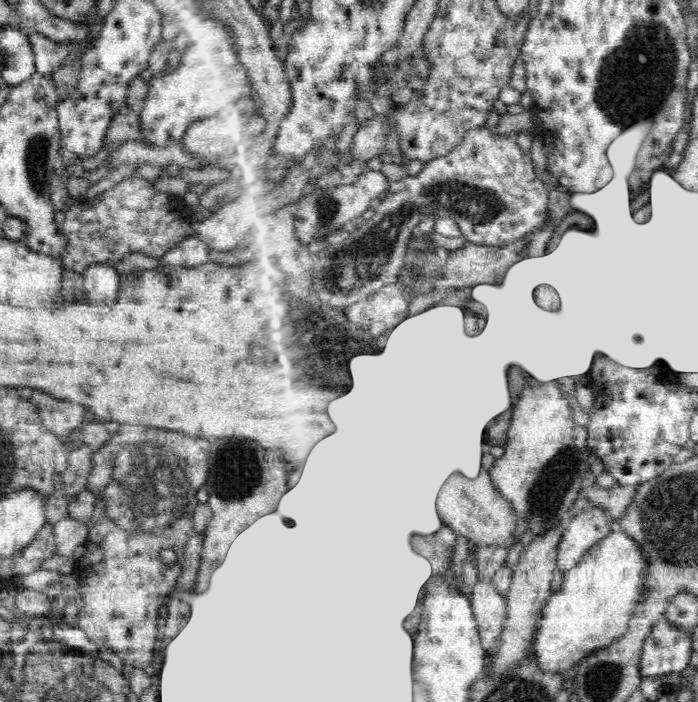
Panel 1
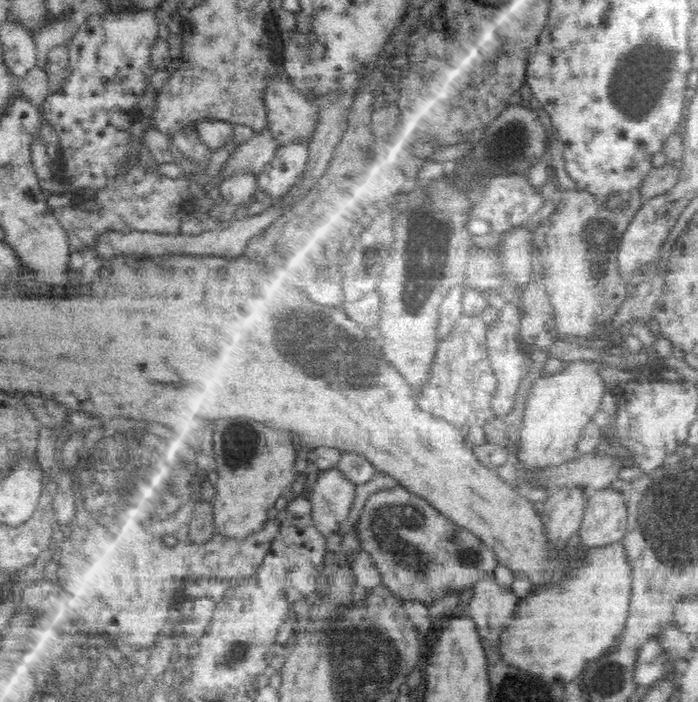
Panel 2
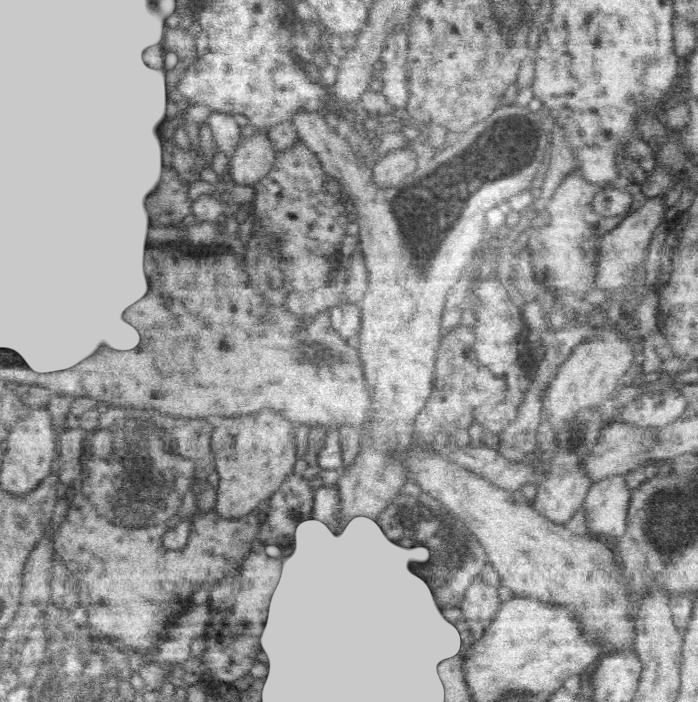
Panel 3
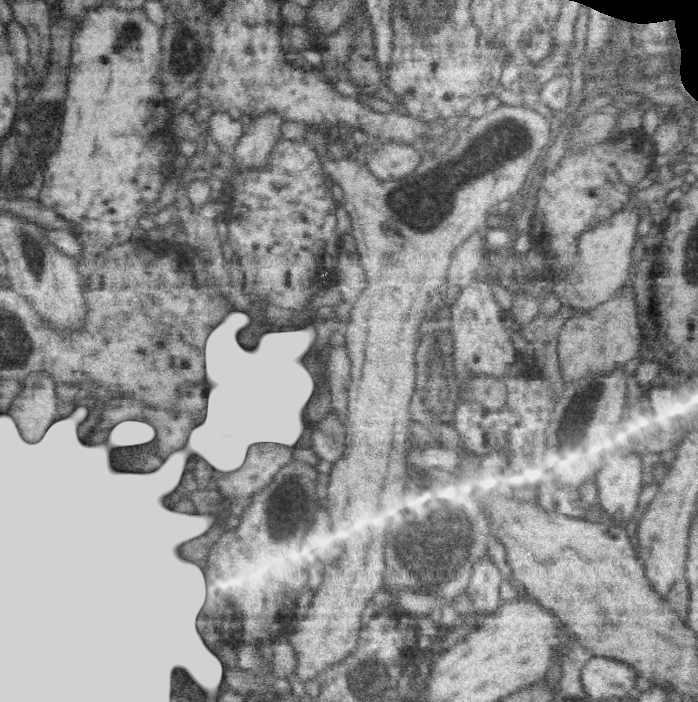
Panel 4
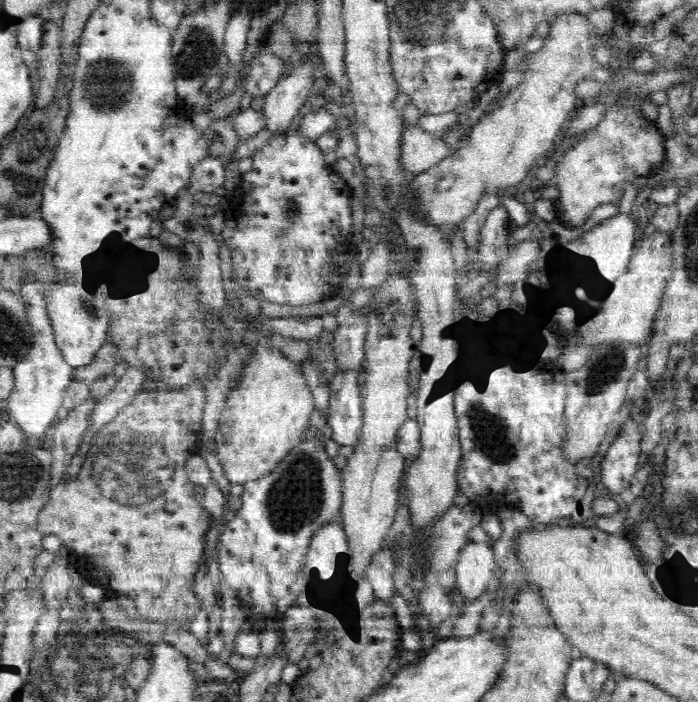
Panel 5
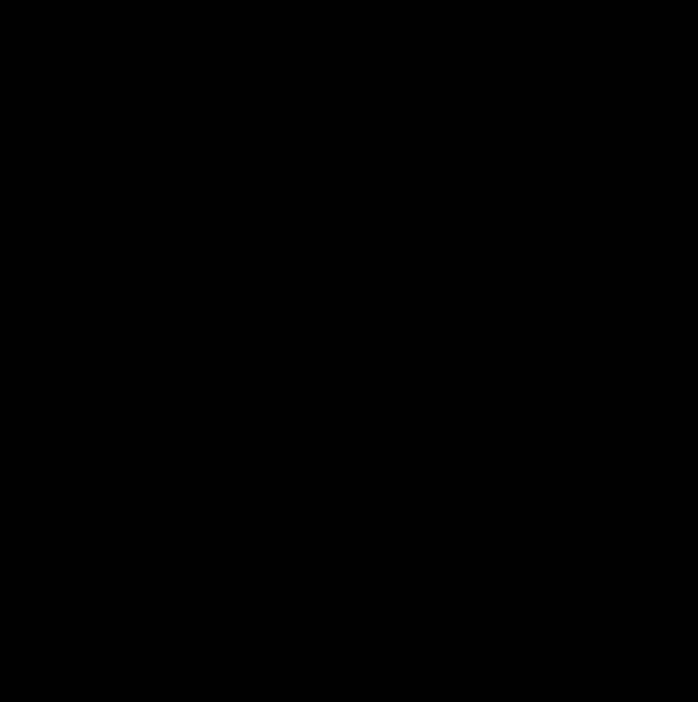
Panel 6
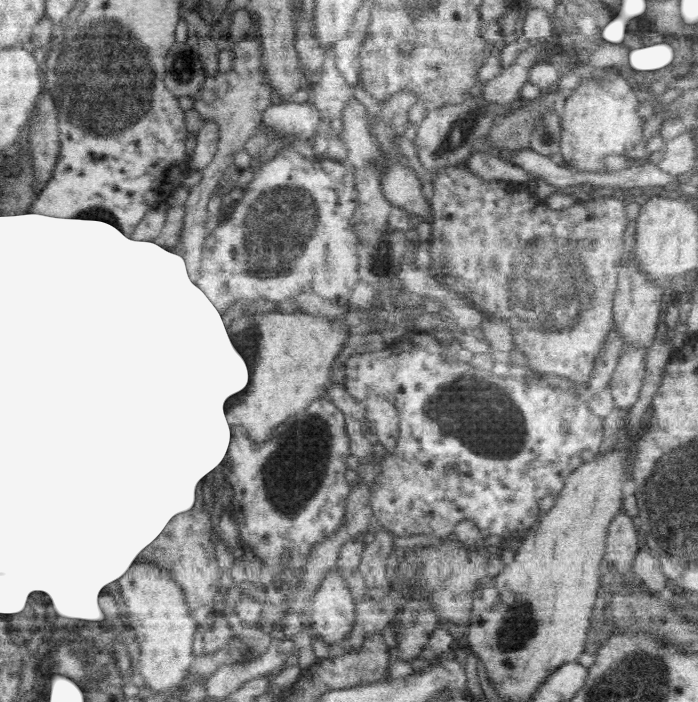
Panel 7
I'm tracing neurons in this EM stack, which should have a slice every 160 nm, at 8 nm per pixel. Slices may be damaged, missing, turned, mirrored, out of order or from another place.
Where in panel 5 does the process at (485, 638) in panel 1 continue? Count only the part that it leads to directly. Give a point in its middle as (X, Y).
(475, 565)

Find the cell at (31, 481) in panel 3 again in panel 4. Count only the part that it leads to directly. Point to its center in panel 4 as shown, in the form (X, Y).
(27, 426)

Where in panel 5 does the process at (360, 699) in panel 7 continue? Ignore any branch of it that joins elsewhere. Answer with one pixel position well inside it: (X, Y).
(441, 689)

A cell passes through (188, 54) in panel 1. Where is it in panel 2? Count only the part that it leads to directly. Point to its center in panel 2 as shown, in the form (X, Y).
(228, 60)

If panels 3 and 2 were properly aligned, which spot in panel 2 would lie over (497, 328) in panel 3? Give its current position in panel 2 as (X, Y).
(502, 322)

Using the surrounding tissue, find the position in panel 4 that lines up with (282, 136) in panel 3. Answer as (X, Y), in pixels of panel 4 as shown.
(275, 139)

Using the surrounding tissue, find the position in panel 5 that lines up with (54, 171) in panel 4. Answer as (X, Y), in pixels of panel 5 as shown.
(61, 168)

